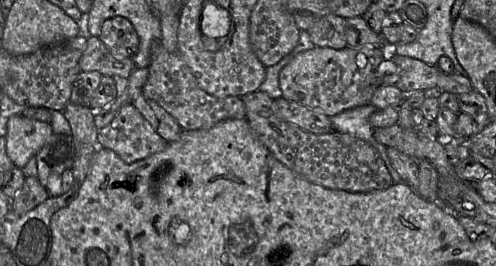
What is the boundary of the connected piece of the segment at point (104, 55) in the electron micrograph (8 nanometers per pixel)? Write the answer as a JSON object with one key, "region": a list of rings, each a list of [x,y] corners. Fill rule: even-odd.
{"region":[[[98,36],[87,38],[86,48],[80,58],[81,71],[97,71],[103,76],[127,79],[136,65],[130,57],[114,56]]]}

